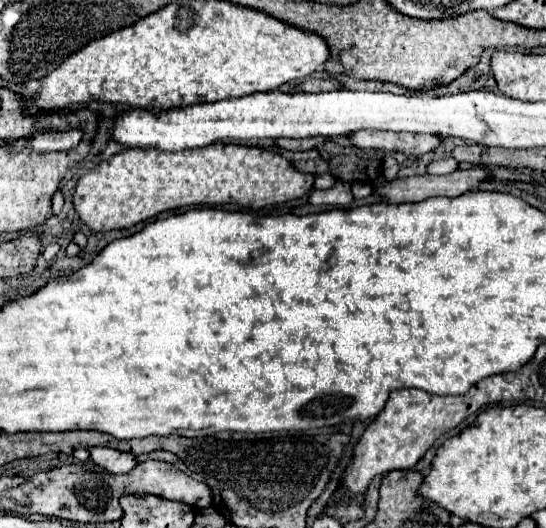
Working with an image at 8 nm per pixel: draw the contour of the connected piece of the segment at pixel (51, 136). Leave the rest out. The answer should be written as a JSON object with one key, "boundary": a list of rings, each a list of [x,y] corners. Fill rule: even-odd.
{"boundary":[[[66,130],[66,132],[44,132],[34,136],[30,142],[30,146],[34,150],[40,152],[48,152],[48,150],[70,150],[72,146],[78,144],[78,140],[82,138],[82,130]]]}

